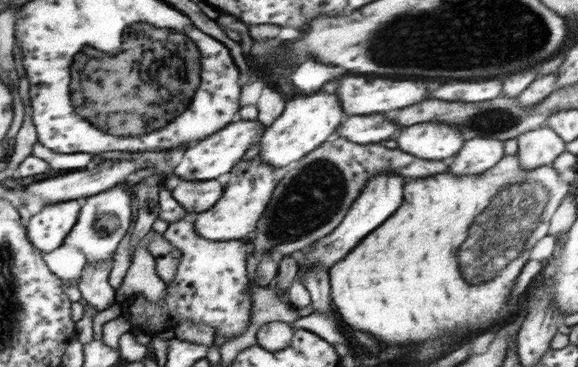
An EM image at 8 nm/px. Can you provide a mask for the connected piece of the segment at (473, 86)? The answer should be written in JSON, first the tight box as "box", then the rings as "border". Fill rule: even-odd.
{"box":[429,80,501,102],"border":[[[485,80],[485,82],[457,82],[457,84],[441,84],[431,90],[429,98],[446,100],[447,102],[483,102],[501,96],[501,82]]]}

